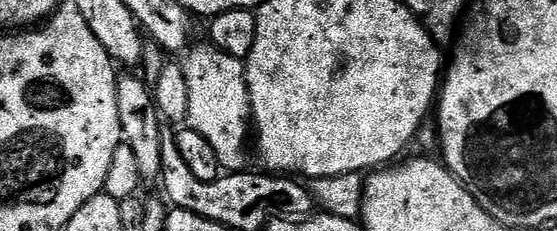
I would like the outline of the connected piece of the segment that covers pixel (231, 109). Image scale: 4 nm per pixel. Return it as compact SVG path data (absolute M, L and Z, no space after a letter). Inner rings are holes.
M203 42L195 48L189 47L182 56L182 67L186 74L186 87L190 93L190 110L187 127L193 128L218 154L218 162L225 173L243 172L249 167L250 125L252 103L248 79L244 73L245 61L222 54L210 42Z

